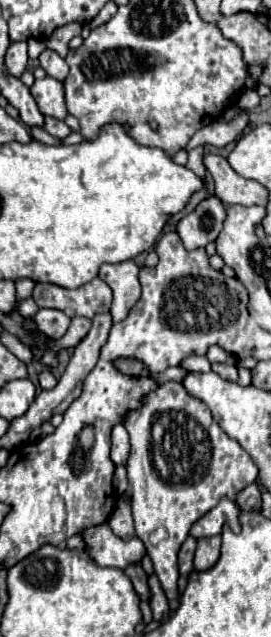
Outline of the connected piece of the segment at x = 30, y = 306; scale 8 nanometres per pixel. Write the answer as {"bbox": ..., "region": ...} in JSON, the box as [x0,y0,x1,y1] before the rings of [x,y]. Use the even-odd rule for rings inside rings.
{"bbox":[17,297,39,317],"region":[[[27,297],[27,299],[19,301],[17,311],[19,311],[21,317],[33,317],[33,315],[39,311],[39,307],[37,307],[37,303],[35,303],[31,297]]]}

